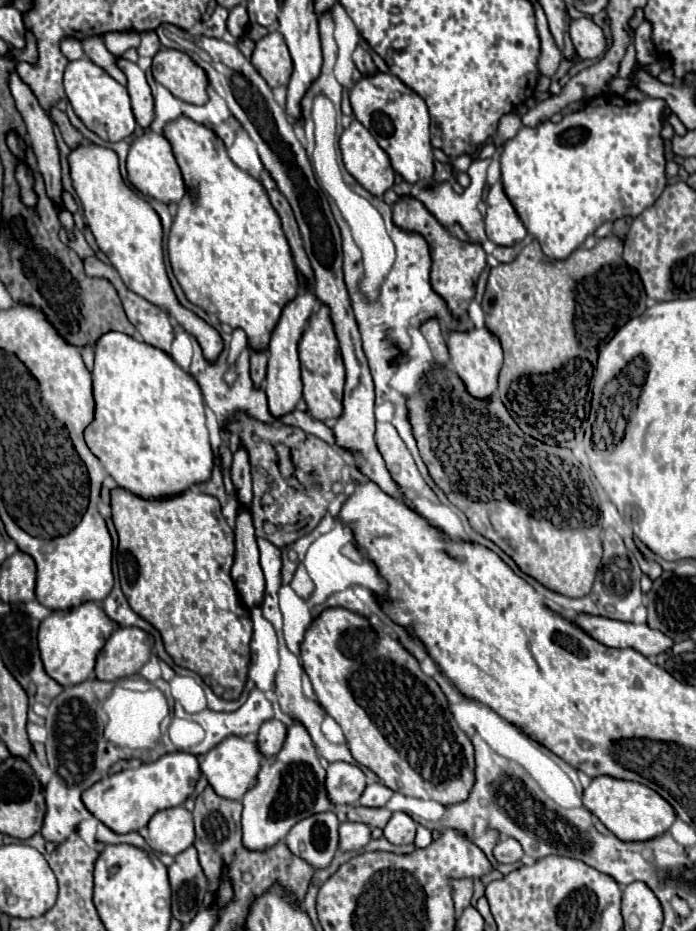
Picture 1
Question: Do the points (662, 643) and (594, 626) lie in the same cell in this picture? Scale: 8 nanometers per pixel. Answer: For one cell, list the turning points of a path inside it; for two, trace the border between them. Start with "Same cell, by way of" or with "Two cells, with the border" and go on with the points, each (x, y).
Same cell, by way of (630, 636)

